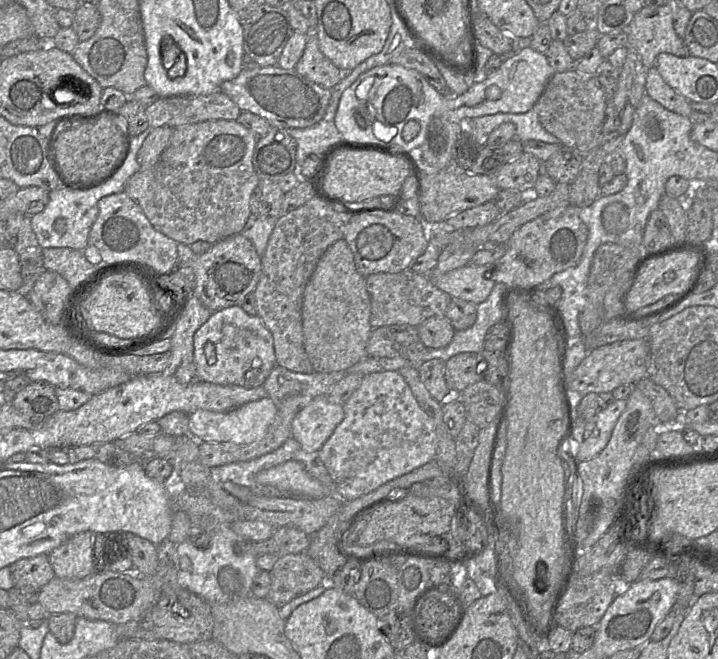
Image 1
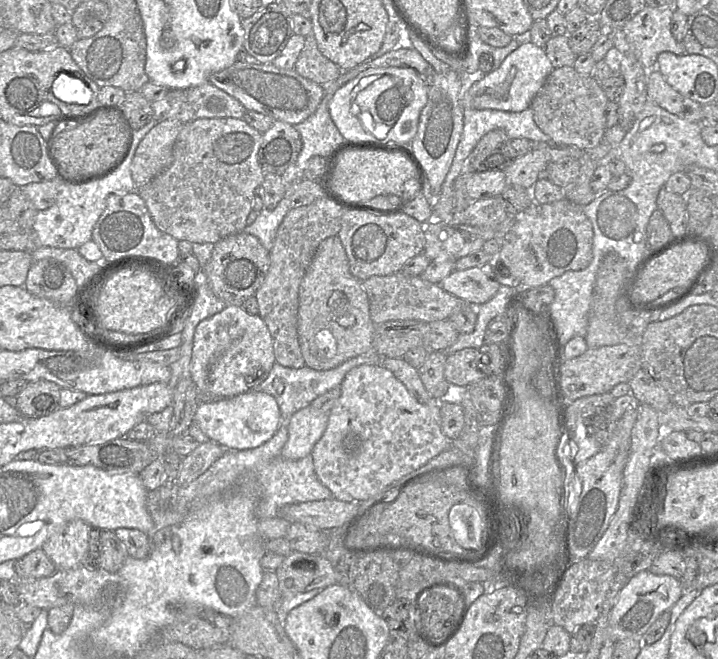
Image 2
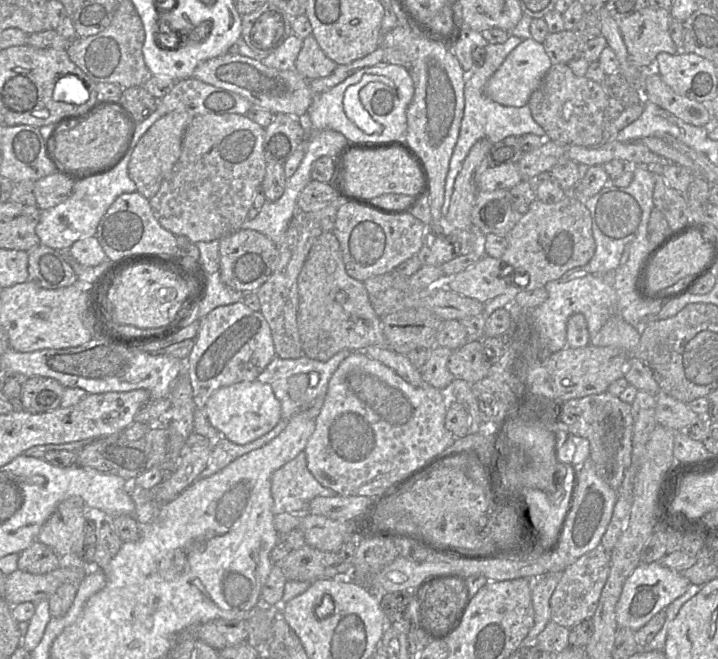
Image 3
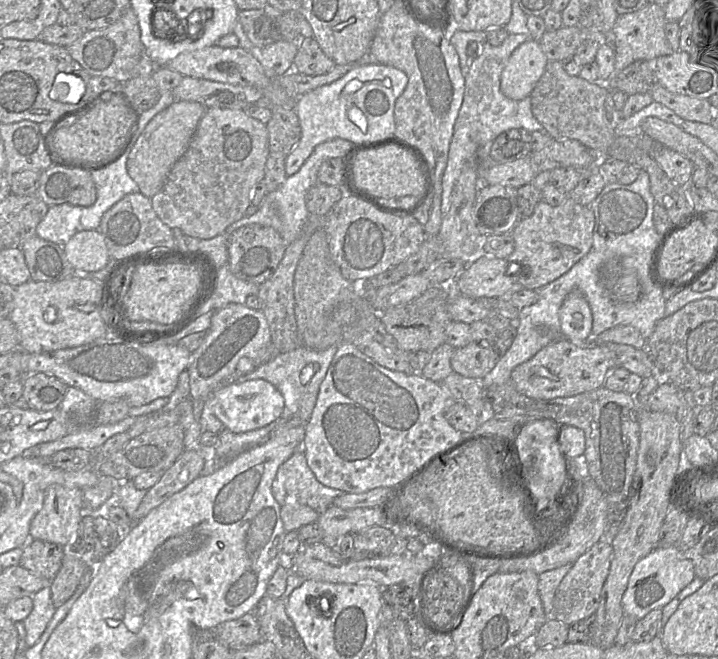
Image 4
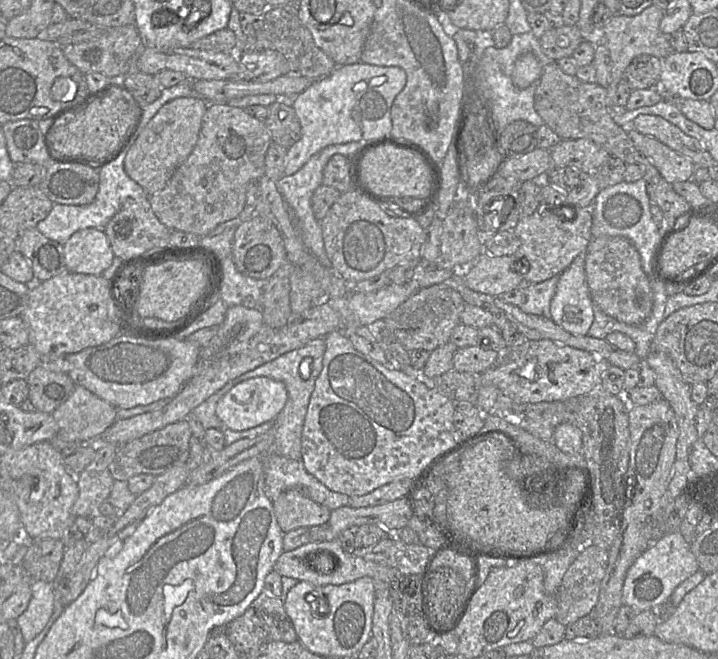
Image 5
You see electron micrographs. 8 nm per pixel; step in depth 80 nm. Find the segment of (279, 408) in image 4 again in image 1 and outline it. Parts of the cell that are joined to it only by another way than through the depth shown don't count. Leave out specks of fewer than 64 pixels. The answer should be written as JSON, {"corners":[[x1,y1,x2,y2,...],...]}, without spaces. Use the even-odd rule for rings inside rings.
{"corners":[[267,396,227,412,197,410,189,415,190,437,199,442,250,444,264,438,275,419,277,409,277,405]]}

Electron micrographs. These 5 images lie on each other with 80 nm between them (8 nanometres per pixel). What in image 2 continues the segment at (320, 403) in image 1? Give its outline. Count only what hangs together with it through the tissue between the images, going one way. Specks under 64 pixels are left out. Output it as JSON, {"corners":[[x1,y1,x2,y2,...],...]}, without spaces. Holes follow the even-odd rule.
{"corners":[[310,405,297,411,288,425,288,439,281,450,287,460,304,458,322,437,327,427,329,412,321,412]]}

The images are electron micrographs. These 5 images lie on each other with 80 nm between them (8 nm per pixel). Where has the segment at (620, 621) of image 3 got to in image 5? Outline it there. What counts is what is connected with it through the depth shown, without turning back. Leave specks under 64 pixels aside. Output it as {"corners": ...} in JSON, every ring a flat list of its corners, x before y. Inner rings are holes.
{"corners":[[680,531,667,533,640,554,627,571,622,603,638,611,657,609,666,603,676,587,699,569,698,562]]}

